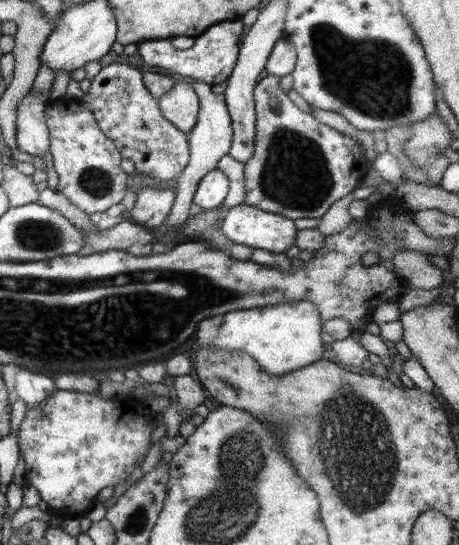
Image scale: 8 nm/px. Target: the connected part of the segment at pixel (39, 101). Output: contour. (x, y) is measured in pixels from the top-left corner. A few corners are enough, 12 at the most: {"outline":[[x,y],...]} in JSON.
{"outline":[[29,90],[17,107],[16,148],[39,161],[49,150],[48,103]]}

